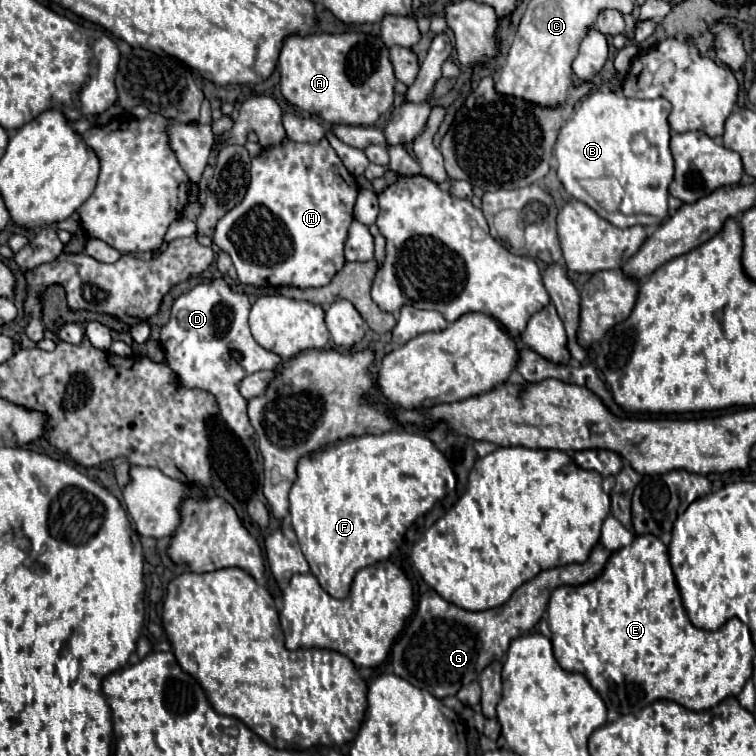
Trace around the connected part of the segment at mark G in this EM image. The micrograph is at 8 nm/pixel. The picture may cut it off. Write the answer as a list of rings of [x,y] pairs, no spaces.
[[[596,545],[586,563],[570,563],[564,567],[540,571],[534,579],[520,585],[504,605],[486,611],[466,611],[442,599],[436,591],[426,591],[420,597],[414,619],[392,649],[394,673],[412,685],[418,685],[420,689],[430,689],[430,693],[434,693],[438,699],[456,695],[460,687],[478,679],[482,669],[490,665],[494,657],[502,659],[512,639],[522,637],[532,627],[536,627],[542,613],[546,611],[550,593],[558,585],[580,585],[592,581],[598,577],[598,573],[602,573],[608,557],[610,551],[606,551],[602,545]]]

